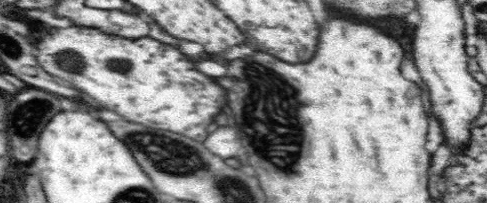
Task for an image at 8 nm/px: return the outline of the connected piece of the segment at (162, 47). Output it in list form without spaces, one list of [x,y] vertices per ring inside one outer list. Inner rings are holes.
[[[77,25],[49,29],[49,33],[37,41],[35,59],[43,71],[71,83],[73,89],[87,93],[97,105],[125,117],[127,121],[167,129],[195,141],[205,141],[207,127],[227,103],[223,87],[207,75],[201,75],[195,63],[175,47],[151,37],[131,41]]]

